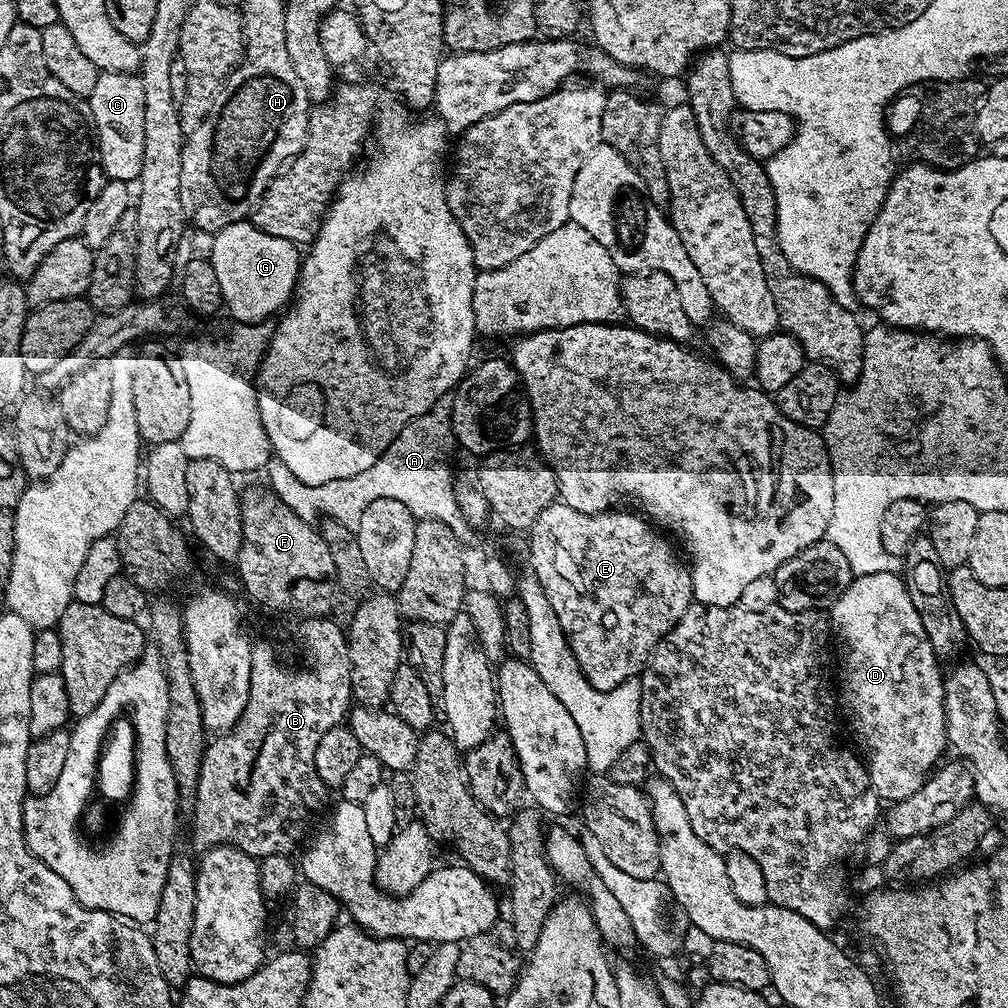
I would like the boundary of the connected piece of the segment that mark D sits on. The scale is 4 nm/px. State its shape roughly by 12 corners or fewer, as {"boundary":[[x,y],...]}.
{"boundary":[[903,579],[843,585],[838,708],[872,789],[905,800],[948,744]]}

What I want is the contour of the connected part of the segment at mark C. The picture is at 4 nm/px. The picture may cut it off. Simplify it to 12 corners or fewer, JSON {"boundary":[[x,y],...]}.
{"boundary":[[101,72],[86,97],[100,169],[142,170],[142,82]]}

